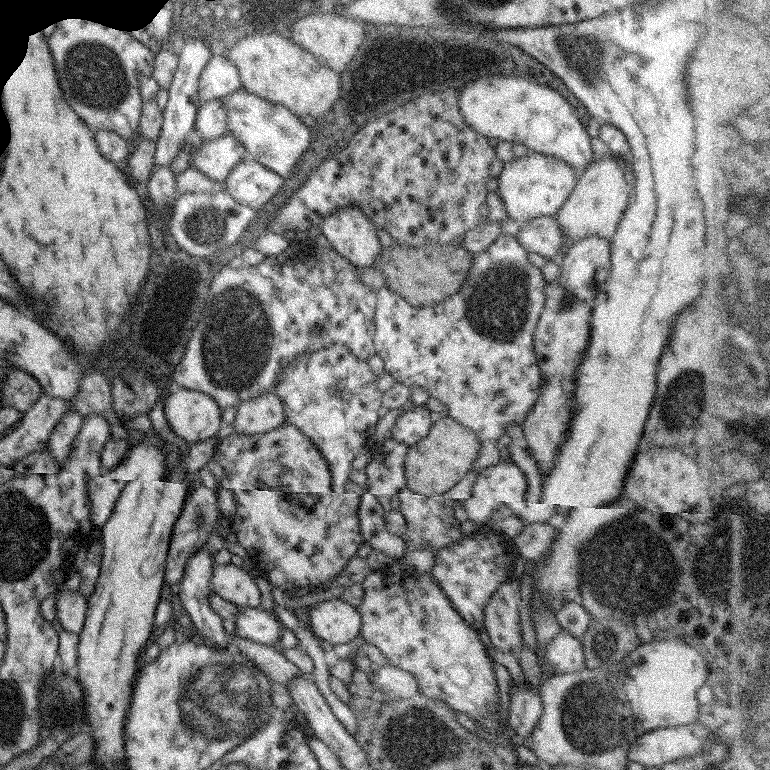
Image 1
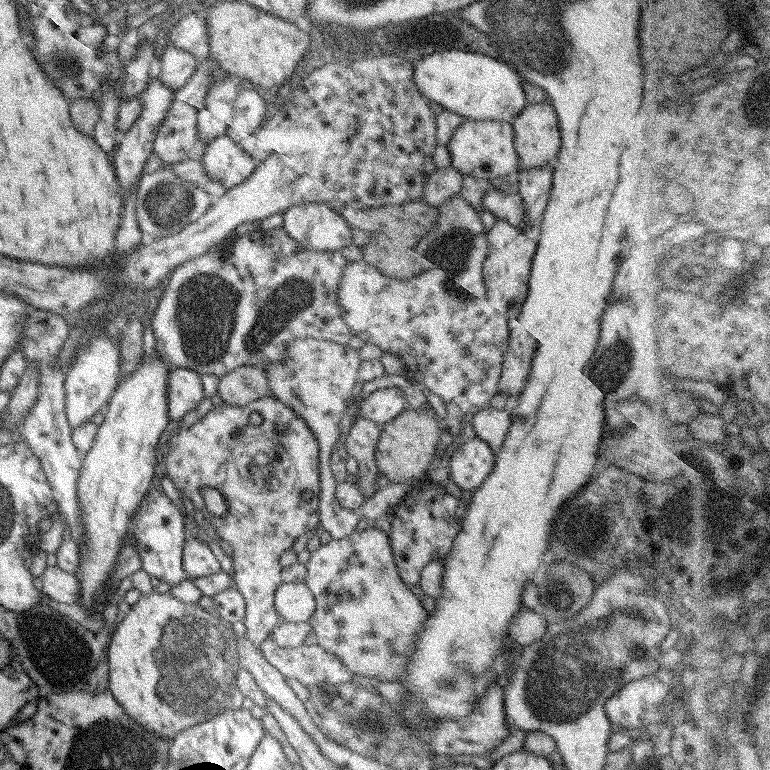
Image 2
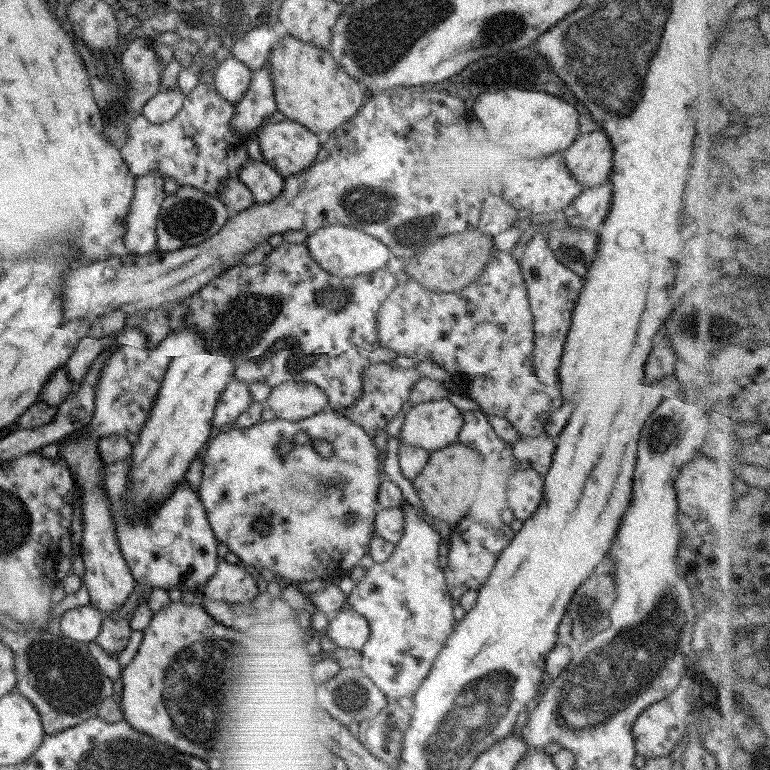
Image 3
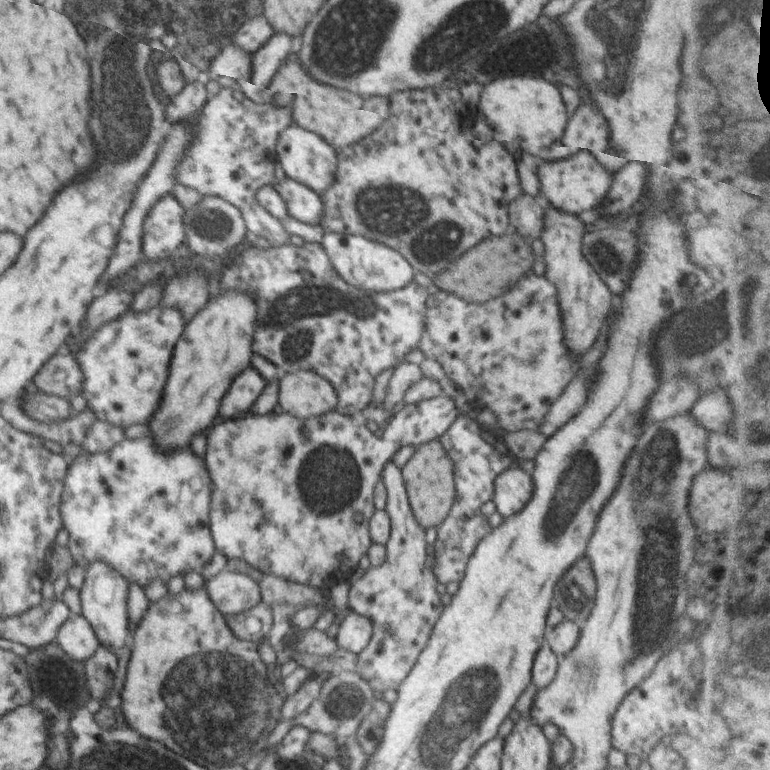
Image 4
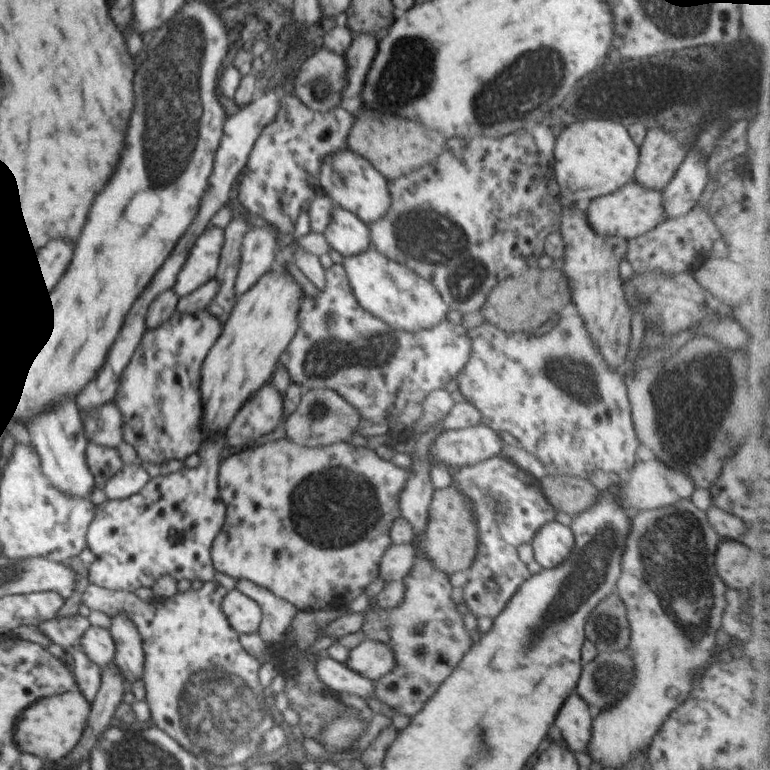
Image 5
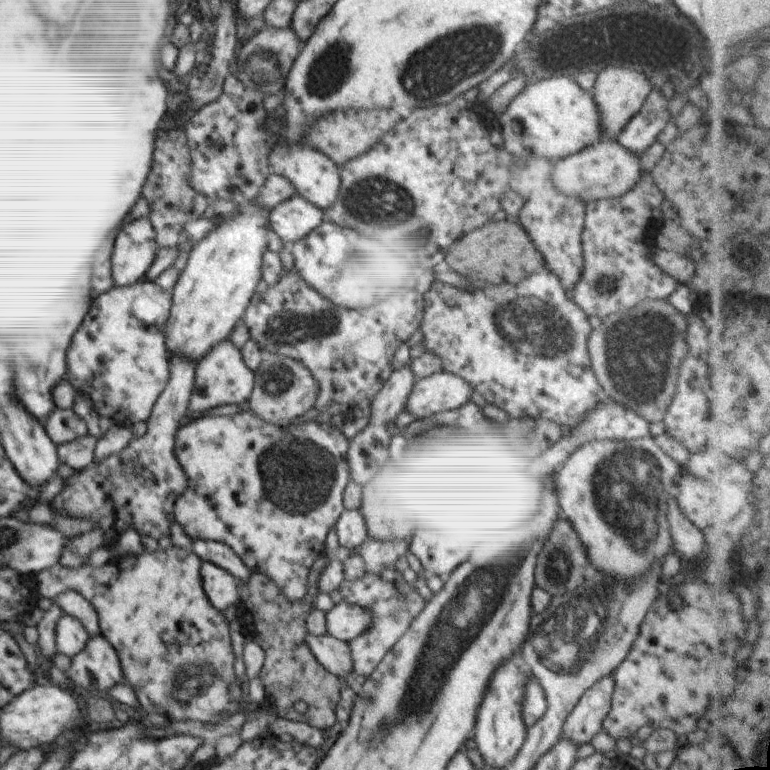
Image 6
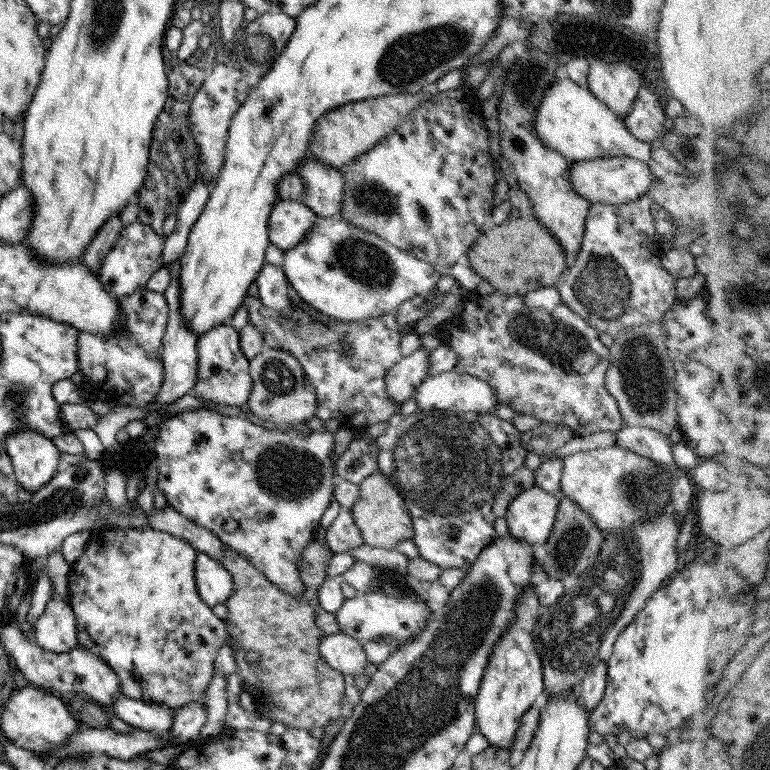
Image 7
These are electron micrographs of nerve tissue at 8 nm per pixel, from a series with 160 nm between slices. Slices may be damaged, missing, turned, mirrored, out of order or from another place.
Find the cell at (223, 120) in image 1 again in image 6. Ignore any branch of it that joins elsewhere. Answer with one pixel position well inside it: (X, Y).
(263, 63)

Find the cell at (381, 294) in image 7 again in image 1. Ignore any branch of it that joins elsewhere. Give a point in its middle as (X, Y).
(354, 236)

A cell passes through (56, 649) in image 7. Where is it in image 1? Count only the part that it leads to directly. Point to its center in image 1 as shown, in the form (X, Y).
(72, 609)

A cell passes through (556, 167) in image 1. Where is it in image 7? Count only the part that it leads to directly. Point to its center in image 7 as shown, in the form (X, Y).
(616, 181)

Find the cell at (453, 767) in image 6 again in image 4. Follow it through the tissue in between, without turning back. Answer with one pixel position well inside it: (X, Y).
(485, 767)

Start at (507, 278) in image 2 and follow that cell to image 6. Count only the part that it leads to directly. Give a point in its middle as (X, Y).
(555, 221)

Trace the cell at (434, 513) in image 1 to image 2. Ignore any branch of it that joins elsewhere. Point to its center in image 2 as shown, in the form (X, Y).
(363, 441)

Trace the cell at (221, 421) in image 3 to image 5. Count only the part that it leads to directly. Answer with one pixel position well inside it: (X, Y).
(262, 413)

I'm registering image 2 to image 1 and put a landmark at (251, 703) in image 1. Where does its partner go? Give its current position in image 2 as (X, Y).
(218, 673)

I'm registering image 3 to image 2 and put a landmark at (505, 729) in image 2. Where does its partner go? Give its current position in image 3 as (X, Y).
(526, 750)

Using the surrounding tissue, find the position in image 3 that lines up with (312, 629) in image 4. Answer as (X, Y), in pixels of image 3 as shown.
(312, 623)

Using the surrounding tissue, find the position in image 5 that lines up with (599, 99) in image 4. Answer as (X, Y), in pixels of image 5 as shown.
(671, 146)

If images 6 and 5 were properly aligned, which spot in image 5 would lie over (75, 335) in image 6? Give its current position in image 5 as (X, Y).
(125, 362)

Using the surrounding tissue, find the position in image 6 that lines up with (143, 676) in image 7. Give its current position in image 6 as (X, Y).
(154, 675)

